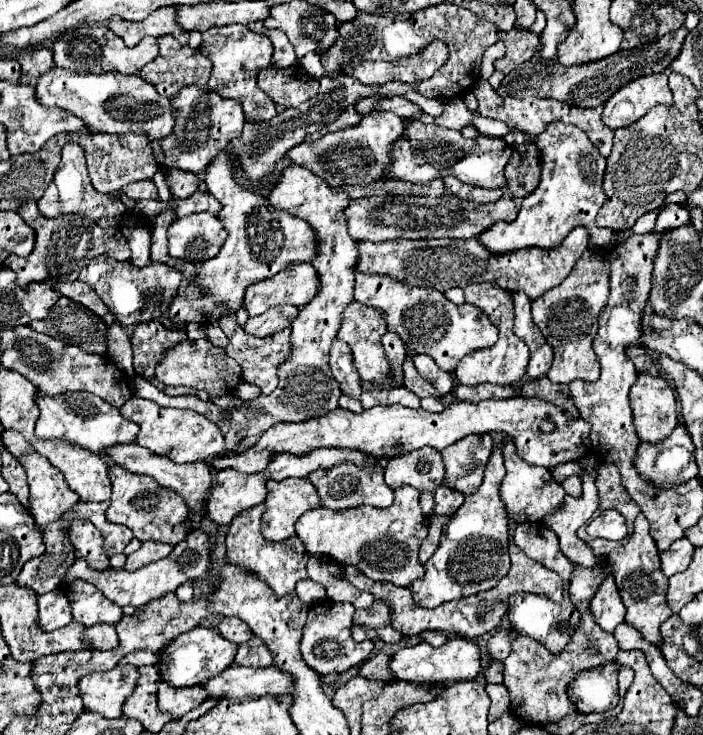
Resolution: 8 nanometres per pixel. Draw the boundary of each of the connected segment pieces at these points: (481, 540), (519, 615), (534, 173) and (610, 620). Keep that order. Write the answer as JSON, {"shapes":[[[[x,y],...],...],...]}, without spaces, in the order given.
{"shapes":[[[[497,444],[489,456],[489,464],[485,466],[485,478],[481,488],[465,496],[465,502],[447,524],[449,530],[445,526],[437,552],[425,562],[425,576],[411,584],[413,600],[419,606],[435,608],[441,602],[489,590],[507,574],[509,570],[507,514],[499,498],[499,486],[503,476],[505,476],[503,444]]],[[[519,592],[511,594],[507,618],[511,622],[511,628],[515,628],[517,634],[521,634],[521,636],[525,634],[527,638],[541,642],[551,652],[563,652],[581,622],[581,616],[579,616],[577,608],[571,604],[567,592],[565,592],[565,600],[561,604],[557,604],[545,596],[537,596],[537,594],[519,594]]],[[[531,141],[513,146],[509,166],[505,166],[505,178],[509,192],[523,200],[527,198],[540,182],[539,150]]],[[[605,576],[601,586],[597,588],[591,602],[591,614],[605,632],[613,632],[621,622],[625,622],[625,606],[621,602],[613,576]]]]}

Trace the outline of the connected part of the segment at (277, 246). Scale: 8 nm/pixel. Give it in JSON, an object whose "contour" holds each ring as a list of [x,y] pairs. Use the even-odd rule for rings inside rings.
{"contour":[[[221,152],[213,158],[213,162],[207,168],[205,184],[207,190],[223,206],[219,212],[219,220],[223,222],[229,236],[215,258],[201,262],[197,278],[183,290],[183,294],[175,294],[173,300],[169,302],[169,320],[173,324],[203,322],[203,316],[207,320],[210,318],[216,321],[220,315],[215,310],[223,304],[227,306],[229,312],[232,310],[237,312],[243,302],[245,288],[249,284],[271,278],[291,262],[311,262],[317,252],[315,234],[305,220],[291,216],[289,212],[275,210],[263,194],[237,186],[227,152]],[[249,222],[251,222],[251,238],[247,234]]]}

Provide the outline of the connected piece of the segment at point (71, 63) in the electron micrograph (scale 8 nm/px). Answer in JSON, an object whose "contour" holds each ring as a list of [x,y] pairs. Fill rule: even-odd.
{"contour":[[[79,26],[65,32],[65,36],[57,38],[53,44],[53,60],[59,68],[71,68],[77,72],[91,72],[91,74],[103,74],[109,70],[117,70],[121,74],[139,74],[139,70],[147,62],[155,60],[157,52],[159,48],[155,38],[147,36],[135,48],[127,48],[125,42],[107,26]]]}

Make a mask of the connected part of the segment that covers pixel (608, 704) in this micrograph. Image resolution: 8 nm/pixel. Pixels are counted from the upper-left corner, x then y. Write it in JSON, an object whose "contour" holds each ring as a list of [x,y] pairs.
{"contour":[[[609,662],[599,672],[581,672],[569,686],[569,696],[581,714],[605,712],[617,706],[617,664]]]}

